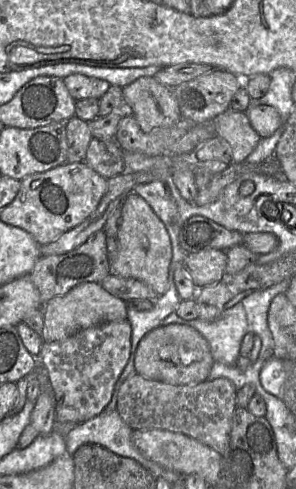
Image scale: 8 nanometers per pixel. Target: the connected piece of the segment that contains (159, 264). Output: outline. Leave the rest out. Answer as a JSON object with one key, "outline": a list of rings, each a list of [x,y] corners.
{"outline":[[[136,193],[127,194],[121,204],[121,225],[117,233],[117,251],[110,261],[110,274],[135,278],[162,295],[169,286],[172,244],[169,233],[151,206]]]}

